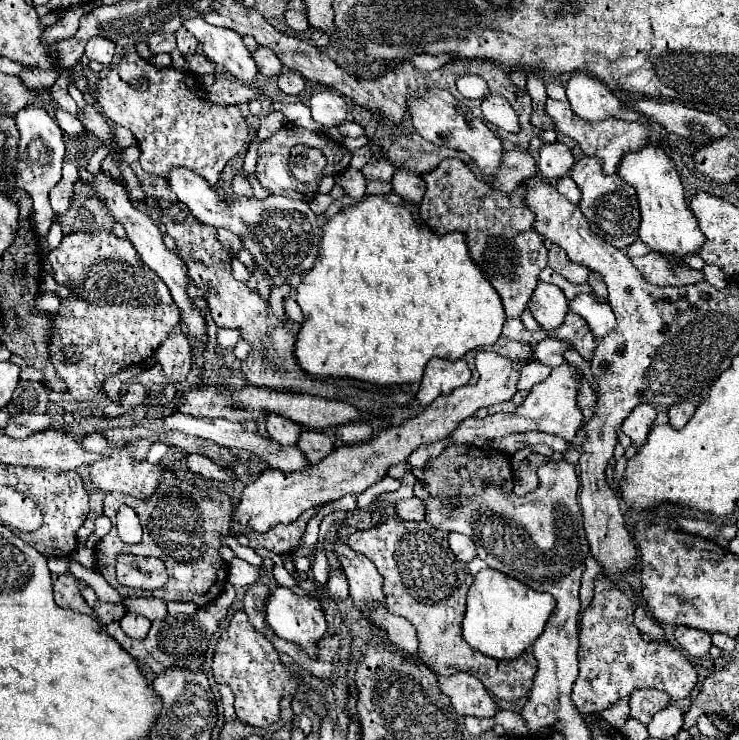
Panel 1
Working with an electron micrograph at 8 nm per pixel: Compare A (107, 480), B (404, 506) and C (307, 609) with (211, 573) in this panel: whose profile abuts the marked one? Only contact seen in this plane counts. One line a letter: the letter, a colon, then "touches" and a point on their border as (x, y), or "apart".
A: touches (136, 496)
B: apart
C: apart

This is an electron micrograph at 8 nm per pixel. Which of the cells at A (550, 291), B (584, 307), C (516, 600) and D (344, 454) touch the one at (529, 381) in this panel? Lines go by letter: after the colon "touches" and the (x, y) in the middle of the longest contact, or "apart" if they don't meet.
A: apart
B: apart
C: apart
D: touches (519, 376)

